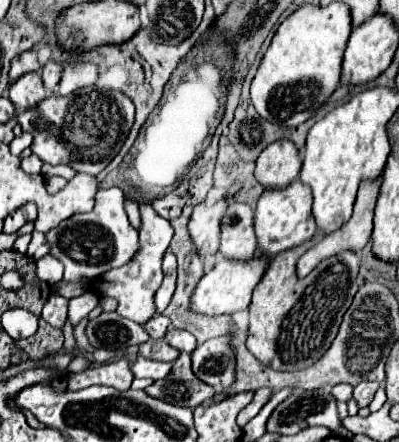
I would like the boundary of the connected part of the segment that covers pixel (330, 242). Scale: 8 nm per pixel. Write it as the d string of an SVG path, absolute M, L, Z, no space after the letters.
M376 180L376 184L364 184L364 182L362 182L360 192L358 192L358 198L356 198L356 204L354 204L354 214L352 214L350 222L344 224L344 228L332 232L332 236L320 238L308 252L304 252L304 254L300 256L300 260L298 260L298 264L296 264L296 276L298 276L298 278L308 276L322 260L326 260L326 258L330 258L330 256L336 256L336 254L346 252L346 250L356 252L356 254L362 252L362 248L368 244L370 234L372 234L372 228L374 228L372 218L374 218L374 206L376 206L378 190L380 190L380 180Z

